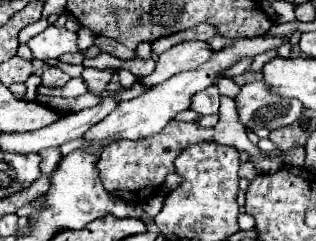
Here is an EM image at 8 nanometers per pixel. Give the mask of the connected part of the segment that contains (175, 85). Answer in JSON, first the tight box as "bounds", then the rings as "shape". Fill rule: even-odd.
{"bounds":[84,36,290,154],"shape":[[[256,36],[256,38],[244,38],[244,40],[236,40],[230,46],[218,50],[212,54],[212,60],[208,60],[208,64],[200,66],[198,70],[192,72],[182,72],[172,76],[170,80],[148,88],[142,96],[128,100],[128,102],[120,102],[120,108],[116,108],[116,112],[110,112],[102,122],[98,122],[96,126],[92,126],[84,138],[90,140],[90,144],[86,146],[86,150],[100,154],[104,150],[104,146],[100,146],[100,140],[140,140],[152,134],[158,134],[178,112],[188,110],[192,104],[192,96],[196,92],[206,90],[208,86],[216,84],[216,78],[222,76],[228,68],[232,68],[236,62],[240,62],[242,58],[254,58],[258,54],[264,54],[268,50],[278,50],[290,36]]]}

